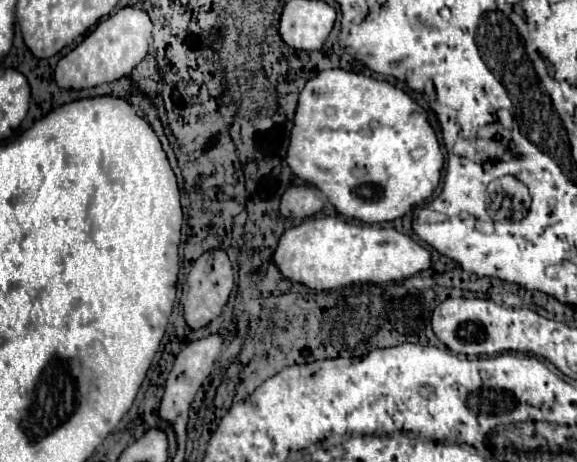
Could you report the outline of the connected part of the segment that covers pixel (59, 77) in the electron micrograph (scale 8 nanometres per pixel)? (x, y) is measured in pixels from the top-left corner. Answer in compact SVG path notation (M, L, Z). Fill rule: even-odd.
M136 8L118 10L114 16L100 20L94 32L90 32L72 52L68 52L56 64L54 70L56 84L66 90L88 90L130 76L130 72L148 54L150 32L152 32L152 22L146 12Z

